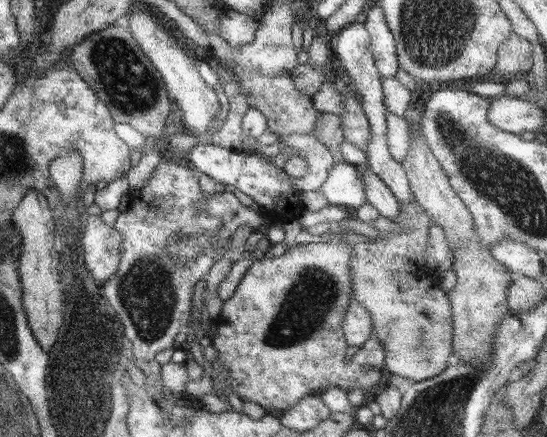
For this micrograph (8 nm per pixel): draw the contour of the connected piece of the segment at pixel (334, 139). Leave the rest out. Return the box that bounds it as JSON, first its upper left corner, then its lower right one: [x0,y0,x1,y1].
[313,113,345,164]

